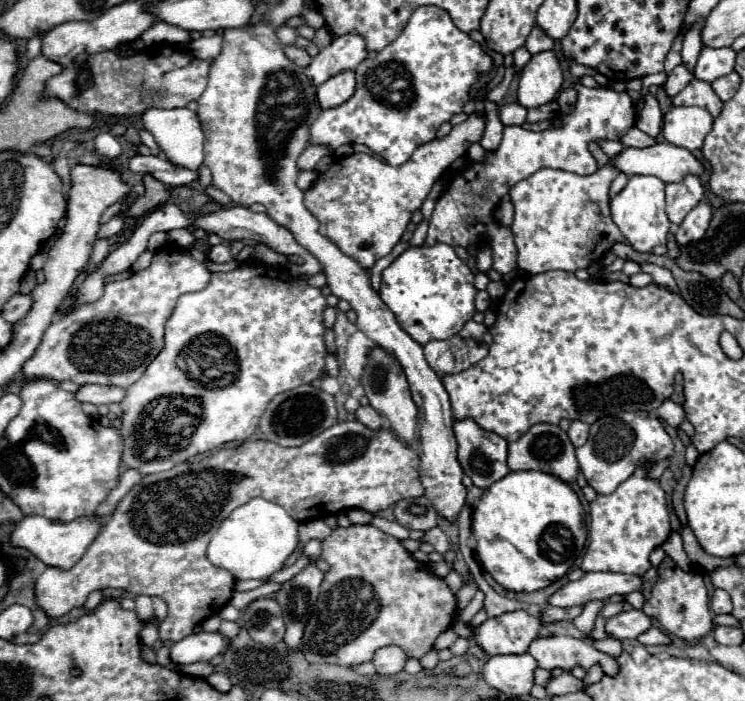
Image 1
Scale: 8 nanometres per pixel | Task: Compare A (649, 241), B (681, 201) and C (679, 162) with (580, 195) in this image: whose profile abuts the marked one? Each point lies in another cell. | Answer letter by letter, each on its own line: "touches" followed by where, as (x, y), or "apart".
A: touches (614, 221)
B: apart
C: touches (615, 166)

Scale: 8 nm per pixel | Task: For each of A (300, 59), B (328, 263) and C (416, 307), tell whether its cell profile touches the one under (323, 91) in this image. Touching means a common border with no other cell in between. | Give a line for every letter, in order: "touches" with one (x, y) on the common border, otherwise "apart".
A: apart
B: touches (317, 99)
C: apart

